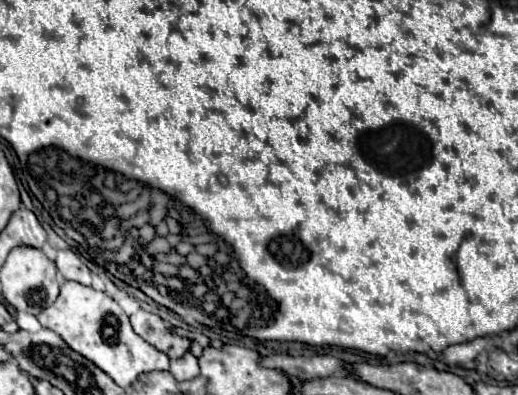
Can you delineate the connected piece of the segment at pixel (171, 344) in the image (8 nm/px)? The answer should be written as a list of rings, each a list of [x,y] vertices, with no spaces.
[[[138,309],[134,315],[130,315],[130,323],[132,323],[132,329],[144,341],[148,341],[152,347],[156,347],[158,351],[166,353],[168,357],[184,355],[188,351],[188,347],[190,347],[188,339],[172,335],[168,331],[168,327],[164,325],[164,321],[158,315],[154,315],[154,313]]]

